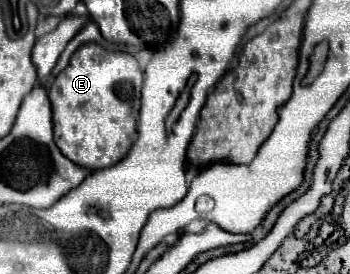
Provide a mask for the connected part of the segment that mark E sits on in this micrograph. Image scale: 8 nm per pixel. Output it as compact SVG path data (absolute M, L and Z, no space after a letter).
M98 43L78 47L68 67L48 89L52 103L54 141L60 151L88 169L106 169L118 163L132 145L140 109L140 89L144 75L130 53L108 51Z

